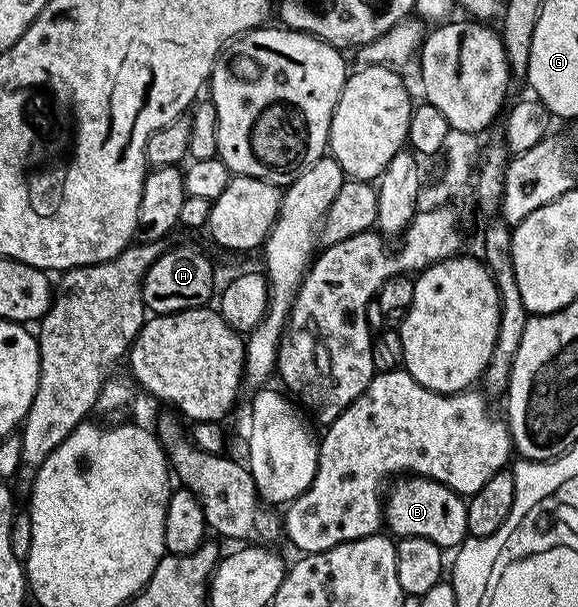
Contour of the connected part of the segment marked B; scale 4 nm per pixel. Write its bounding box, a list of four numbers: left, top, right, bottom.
[383,476,469,548]

